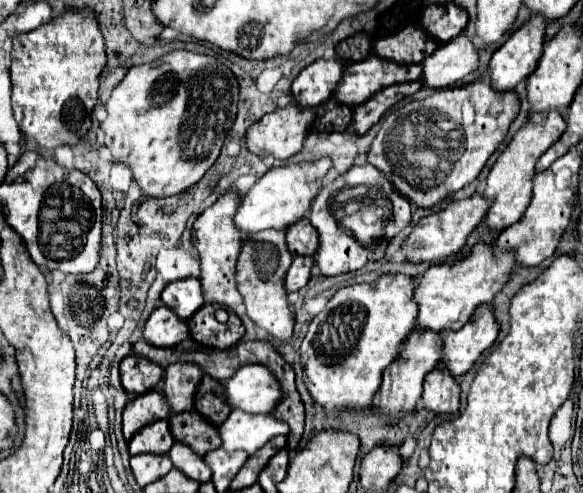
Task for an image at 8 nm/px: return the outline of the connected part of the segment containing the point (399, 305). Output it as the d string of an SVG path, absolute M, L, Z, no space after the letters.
M382 275L374 283L354 283L336 291L324 311L320 311L300 345L302 365L306 373L306 387L312 399L322 407L328 419L342 419L344 411L358 413L372 405L382 381L382 371L398 357L402 343L416 327L416 303L412 301L414 281L404 275Z

